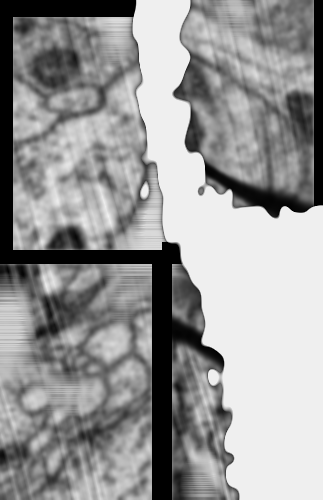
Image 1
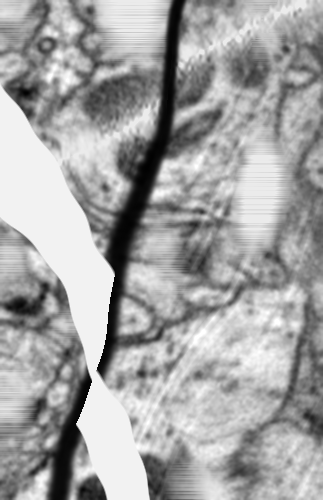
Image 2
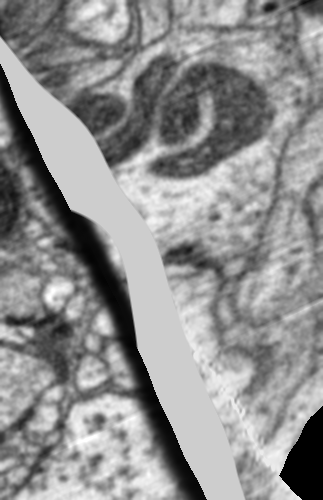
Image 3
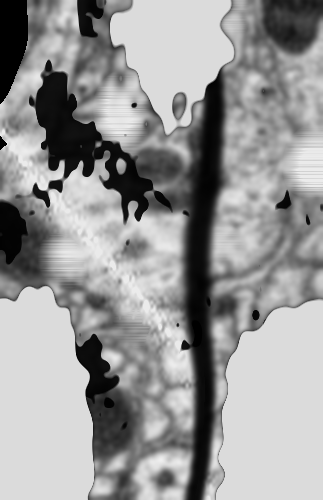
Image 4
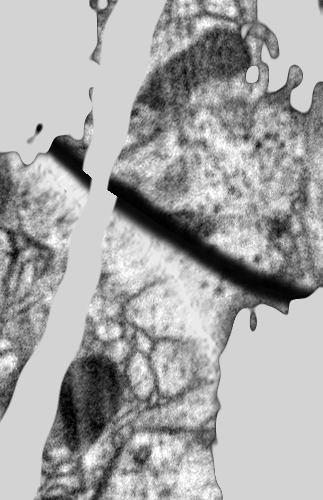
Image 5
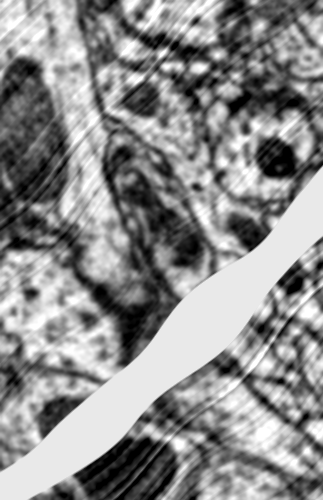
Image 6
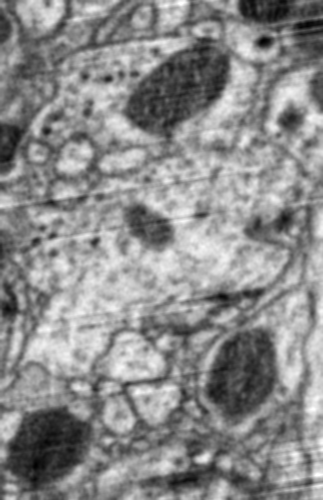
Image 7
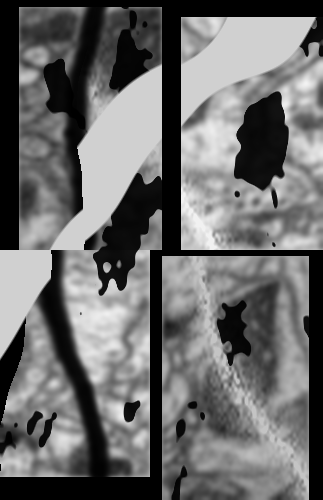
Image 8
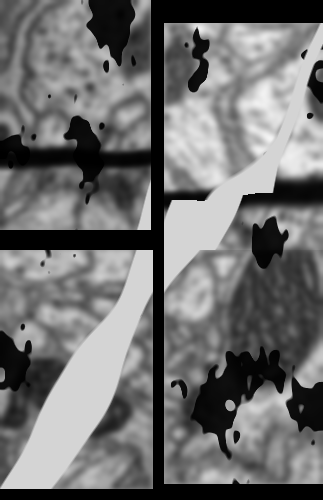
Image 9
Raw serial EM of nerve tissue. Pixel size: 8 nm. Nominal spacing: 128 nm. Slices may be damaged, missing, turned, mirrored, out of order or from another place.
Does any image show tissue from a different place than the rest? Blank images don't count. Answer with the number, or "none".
6

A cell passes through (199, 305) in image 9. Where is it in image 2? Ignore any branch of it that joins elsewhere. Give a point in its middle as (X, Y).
(125, 317)

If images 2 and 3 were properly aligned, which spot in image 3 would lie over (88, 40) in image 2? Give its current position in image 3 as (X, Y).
(83, 51)

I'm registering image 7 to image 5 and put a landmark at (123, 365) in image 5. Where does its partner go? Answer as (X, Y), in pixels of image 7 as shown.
(89, 409)

